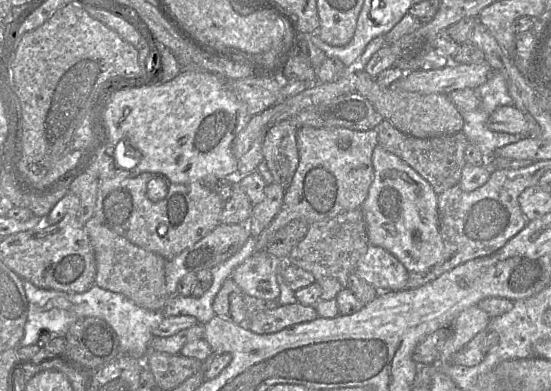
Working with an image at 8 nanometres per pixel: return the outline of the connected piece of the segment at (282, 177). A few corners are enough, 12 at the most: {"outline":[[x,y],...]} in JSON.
{"outline":[[289,119],[268,131],[263,161],[285,190],[299,164],[298,130]]}

